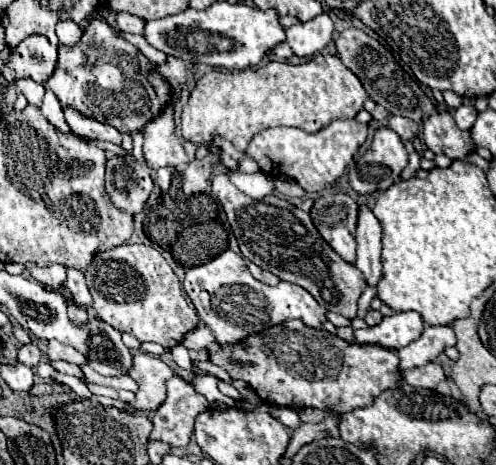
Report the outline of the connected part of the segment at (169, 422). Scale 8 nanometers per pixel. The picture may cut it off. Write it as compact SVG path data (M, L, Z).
M181 376L167 380L167 400L153 416L151 440L161 440L171 446L187 446L193 434L193 422L197 414L205 412L209 402L197 394L189 382Z

